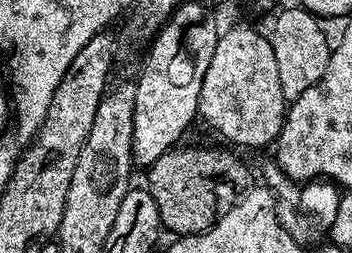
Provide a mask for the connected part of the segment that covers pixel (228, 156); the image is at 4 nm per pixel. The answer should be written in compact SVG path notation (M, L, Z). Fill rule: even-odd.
M177 146L170 149L158 162L154 162L151 168L147 169L146 187L154 198L154 206L158 206L158 218L165 229L173 233L173 237L197 236L200 232L212 227L216 222L218 207L216 208L216 191L220 184L229 184L232 188L244 190L249 187L248 168L235 156L233 149L228 146L224 148L184 148Z

